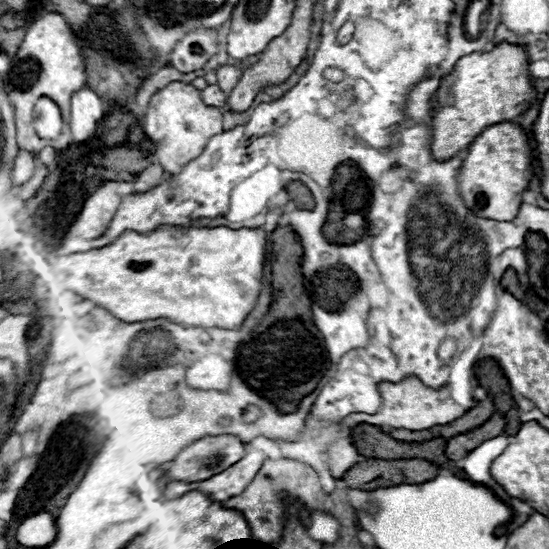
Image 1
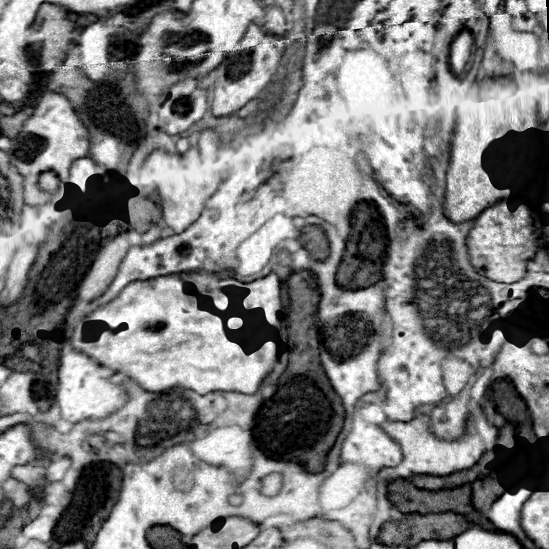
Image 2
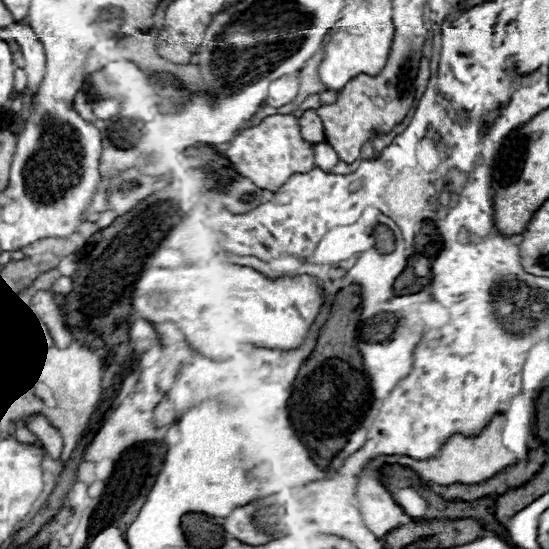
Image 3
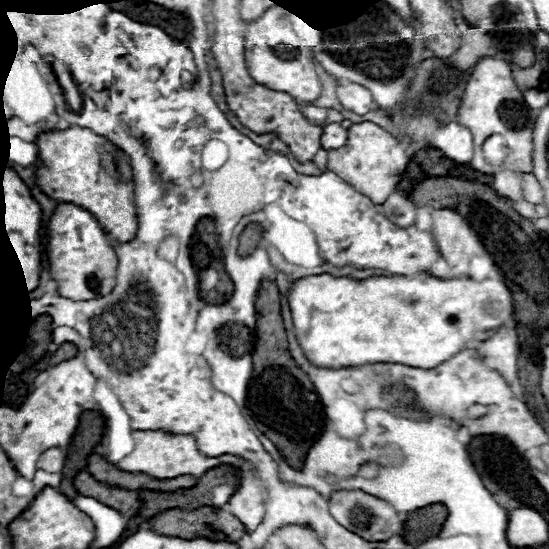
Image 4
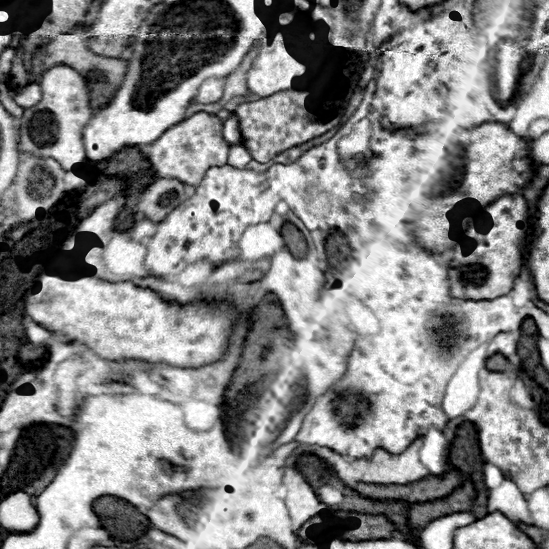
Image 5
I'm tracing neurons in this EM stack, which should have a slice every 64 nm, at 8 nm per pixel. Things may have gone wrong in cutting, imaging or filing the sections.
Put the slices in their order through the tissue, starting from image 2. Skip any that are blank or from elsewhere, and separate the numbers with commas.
2, 1, 4, 3, 5

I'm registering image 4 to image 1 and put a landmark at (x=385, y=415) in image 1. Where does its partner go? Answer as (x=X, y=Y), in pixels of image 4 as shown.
(x=197, y=459)

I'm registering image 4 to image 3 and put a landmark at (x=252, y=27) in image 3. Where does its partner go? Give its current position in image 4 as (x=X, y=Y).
(x=378, y=28)

